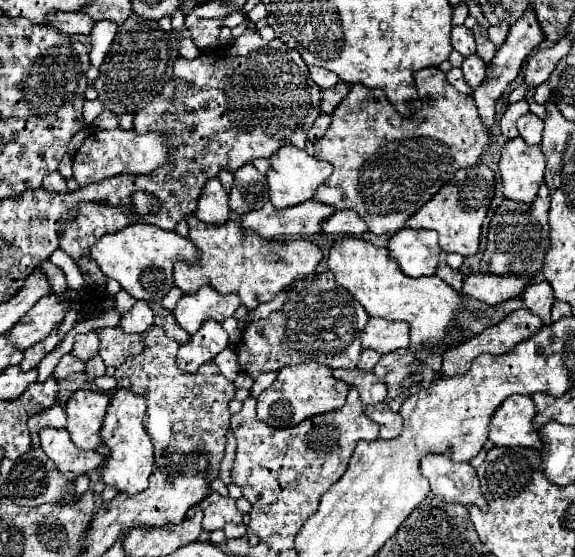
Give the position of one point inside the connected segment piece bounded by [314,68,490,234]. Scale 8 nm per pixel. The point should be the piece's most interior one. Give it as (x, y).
(386, 166)

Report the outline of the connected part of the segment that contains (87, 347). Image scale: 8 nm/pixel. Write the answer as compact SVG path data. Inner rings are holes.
M96 332L78 334L78 336L76 336L76 342L74 342L72 356L88 362L90 358L94 358L94 356L98 354L98 348L100 348L100 340L98 340L98 334L96 334Z

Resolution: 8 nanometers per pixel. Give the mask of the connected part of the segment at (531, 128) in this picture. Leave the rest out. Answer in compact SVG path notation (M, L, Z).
M530 112L522 118L518 118L518 132L526 144L540 144L542 142L542 130L544 130L542 118L538 118Z

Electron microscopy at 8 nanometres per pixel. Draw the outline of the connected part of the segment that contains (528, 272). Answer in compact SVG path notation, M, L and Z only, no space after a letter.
M546 184L540 186L540 192L534 202L522 204L514 200L504 200L492 216L488 228L488 246L484 250L480 272L484 274L516 274L516 276L536 276L542 272L544 254L550 248L550 226L548 226L548 206L550 192Z

